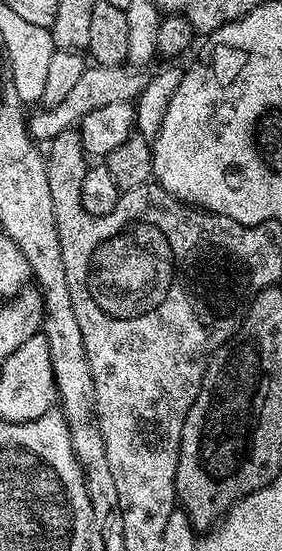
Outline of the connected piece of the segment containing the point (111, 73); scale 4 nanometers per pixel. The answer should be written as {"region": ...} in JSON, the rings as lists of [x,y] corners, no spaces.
{"region":[[[130,63],[105,67],[104,65],[92,64],[81,75],[81,79],[69,91],[61,103],[50,107],[39,107],[34,114],[29,117],[29,128],[32,137],[39,143],[50,143],[53,138],[65,129],[78,126],[89,111],[97,111],[97,107],[105,107],[109,103],[134,102],[138,98],[139,92],[147,85],[148,74],[142,68],[136,67]]]}

